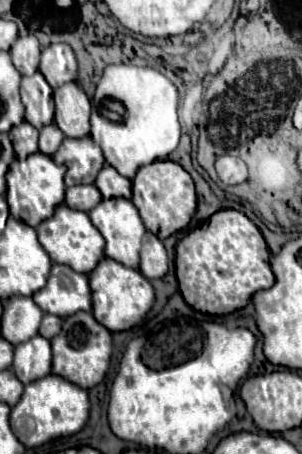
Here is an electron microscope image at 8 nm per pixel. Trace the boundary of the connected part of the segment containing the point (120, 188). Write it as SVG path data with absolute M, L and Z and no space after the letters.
M104 165L102 171L98 173L94 185L100 189L102 197L104 199L110 199L110 197L124 197L124 199L130 199L130 189L132 189L132 183L130 179L122 177L114 167L110 165Z

